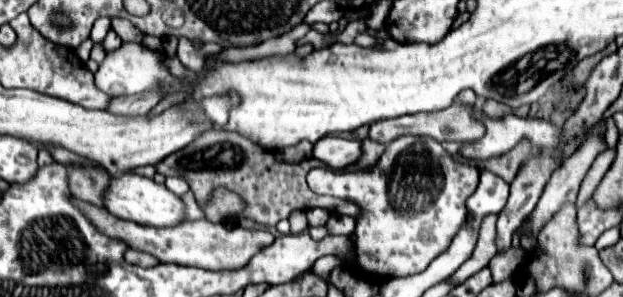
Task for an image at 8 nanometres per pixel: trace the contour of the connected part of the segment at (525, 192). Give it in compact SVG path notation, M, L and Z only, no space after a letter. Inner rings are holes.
M548 152L538 154L522 170L516 174L516 178L510 184L510 198L504 206L504 210L498 214L496 222L496 248L498 254L506 252L512 242L514 230L524 222L524 218L534 210L538 204L538 198L542 196L542 190L546 182L550 180L550 174L558 162L554 162L554 156Z

